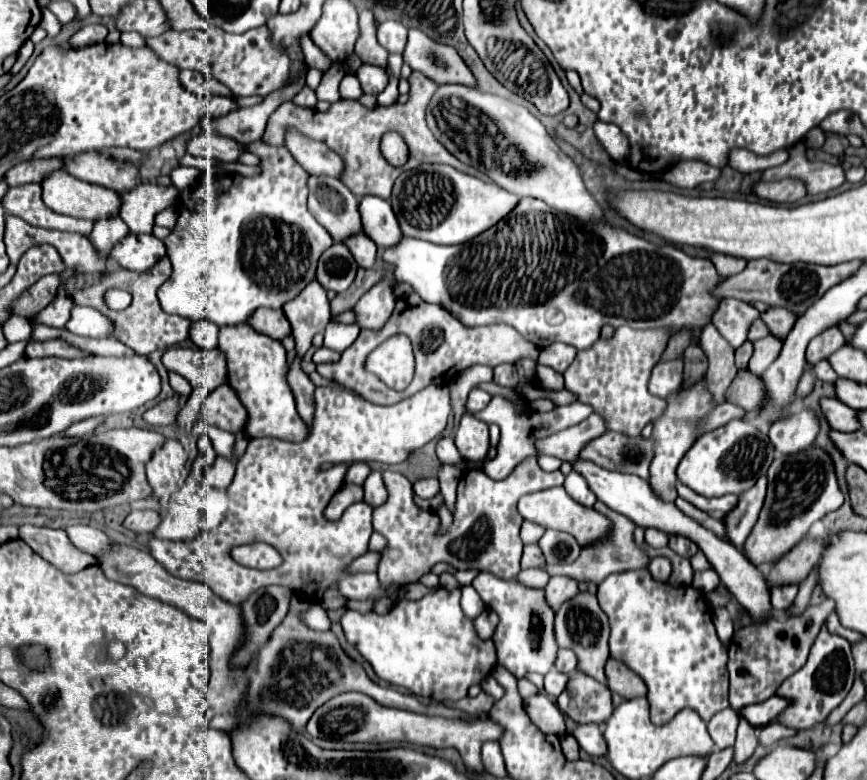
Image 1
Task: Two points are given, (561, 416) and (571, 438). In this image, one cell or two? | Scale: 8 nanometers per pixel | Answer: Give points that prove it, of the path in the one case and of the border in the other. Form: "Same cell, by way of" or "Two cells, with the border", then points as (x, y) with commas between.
Two cells, with the border (540, 453), (540, 449), (537, 448), (536, 444), (538, 441), (578, 425), (578, 423), (582, 423), (593, 412)

